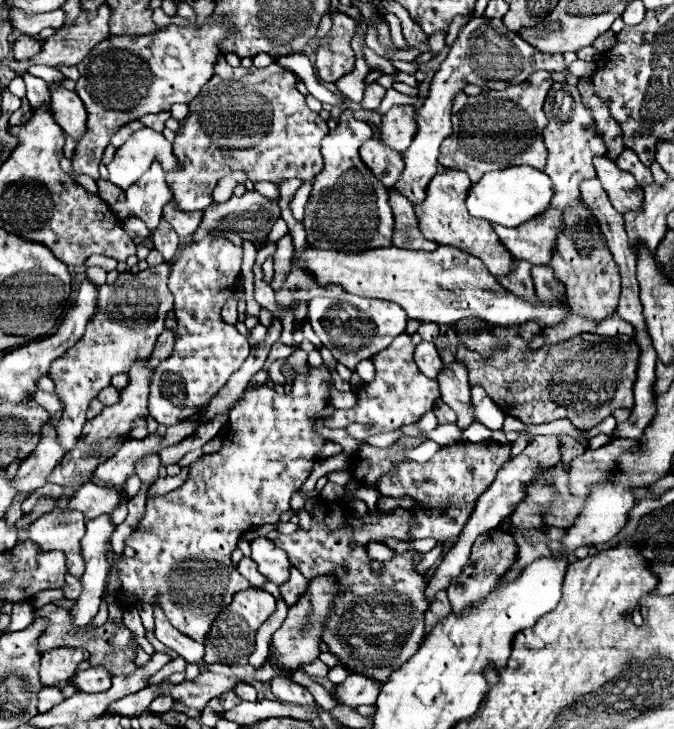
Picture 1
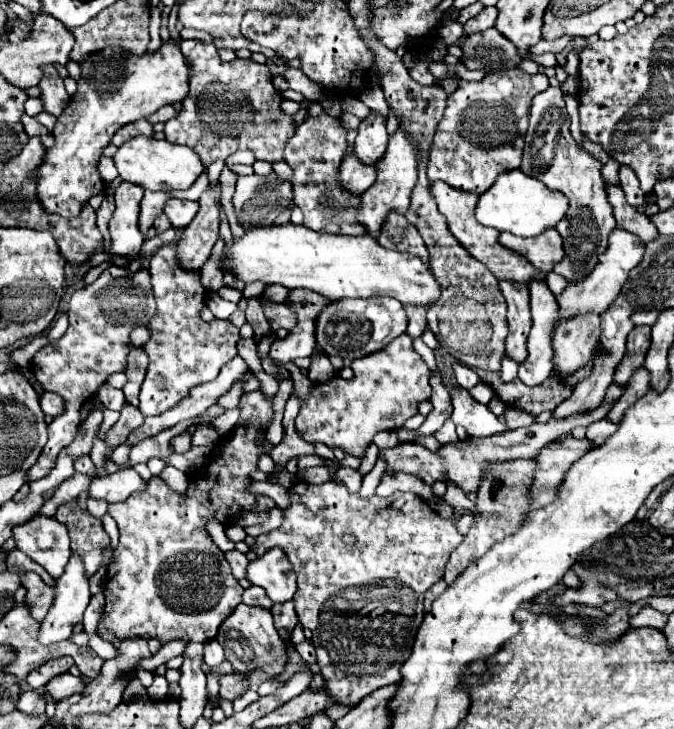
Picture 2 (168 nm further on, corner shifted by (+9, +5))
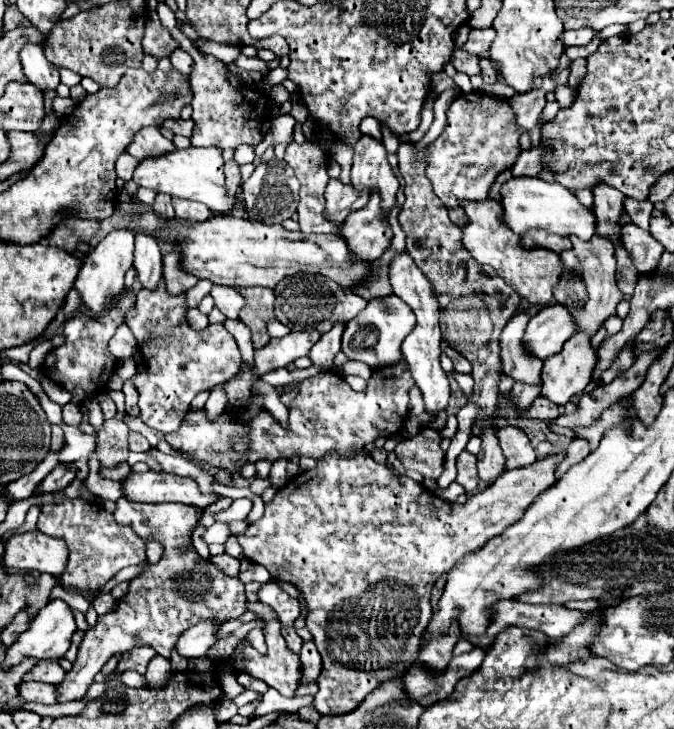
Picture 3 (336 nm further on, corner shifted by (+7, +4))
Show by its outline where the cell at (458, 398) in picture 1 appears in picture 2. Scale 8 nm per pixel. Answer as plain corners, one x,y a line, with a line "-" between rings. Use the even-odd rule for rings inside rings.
455,385
451,391
451,403
453,403
451,421
455,425
465,427
471,437
489,437
507,429
505,423
501,423
489,411
487,405
475,401
471,393
459,385

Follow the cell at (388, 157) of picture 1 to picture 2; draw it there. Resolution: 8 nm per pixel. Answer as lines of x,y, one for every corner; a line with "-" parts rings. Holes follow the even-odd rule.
351,149
343,155
341,163
341,185
347,187
351,193
361,195
365,189
369,189
377,179
377,167
365,165
357,157
357,153

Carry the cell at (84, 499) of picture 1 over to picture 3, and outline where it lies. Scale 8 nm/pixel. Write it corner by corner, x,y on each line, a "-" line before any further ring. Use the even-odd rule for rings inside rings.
131,474
123,484
125,498
139,502
181,502
195,508
207,508
215,504
221,496
217,492
201,492
197,482
191,478
181,478
175,474

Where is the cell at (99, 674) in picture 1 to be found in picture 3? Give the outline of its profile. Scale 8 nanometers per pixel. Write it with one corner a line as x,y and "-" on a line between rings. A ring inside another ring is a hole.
21,682
17,690
19,690
19,696
21,696
25,702
55,704
55,688
51,688
51,684
39,684
39,682

